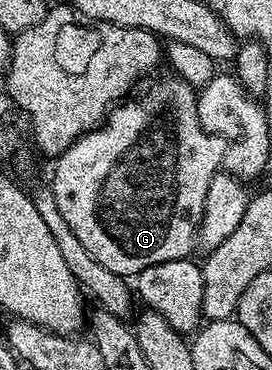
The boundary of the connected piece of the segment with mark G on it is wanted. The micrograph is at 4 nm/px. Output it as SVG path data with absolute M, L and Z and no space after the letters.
M179 76L171 77L162 79L151 77L149 79L151 82L142 91L139 89L133 96L127 97L121 104L115 105L107 113L106 120L101 126L97 126L87 134L80 135L65 152L57 155L55 162L58 163L55 164L54 172L52 171L52 177L49 179L52 192L55 193L56 205L60 208L65 223L71 228L77 240L80 240L91 257L95 258L104 268L108 268L108 271L118 275L137 276L144 268L148 268L152 264L190 258L193 255L193 250L196 250L198 228L202 224L202 213L208 196L208 188L214 177L220 173L222 166L226 144L216 135L209 134L200 124L198 95L195 87L190 86L185 79Z

